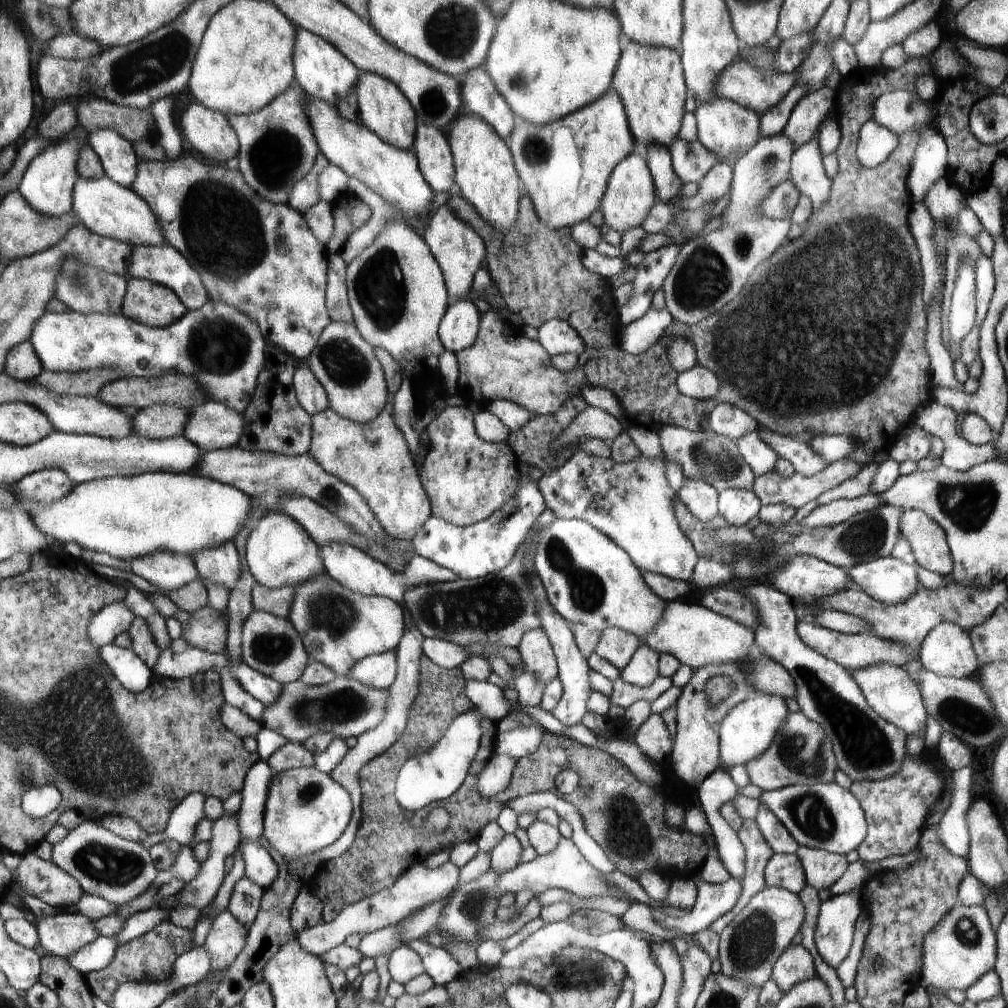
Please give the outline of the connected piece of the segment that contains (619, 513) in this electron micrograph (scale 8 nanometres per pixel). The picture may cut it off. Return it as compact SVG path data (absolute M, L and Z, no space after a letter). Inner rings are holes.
M580 450L560 469L542 476L538 486L541 487L546 508L554 510L556 517L586 520L620 546L640 570L678 581L691 582L700 556L696 554L692 542L680 530L678 520L674 516L674 502L679 500L678 492L668 484L666 464L660 458L656 460L640 455L630 462L616 464L610 457L588 455Z

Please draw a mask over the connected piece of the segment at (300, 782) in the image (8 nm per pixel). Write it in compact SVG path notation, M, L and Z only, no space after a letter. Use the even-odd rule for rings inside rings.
M315 767L273 772L266 796L264 836L285 861L292 861L316 854L338 840L352 821L352 815L349 792L330 775Z

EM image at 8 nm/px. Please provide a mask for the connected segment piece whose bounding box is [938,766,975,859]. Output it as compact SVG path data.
M972 766L960 768L954 772L954 792L948 810L938 824L938 838L942 846L960 858L967 859L970 851L970 834L968 832L968 810L972 805Z

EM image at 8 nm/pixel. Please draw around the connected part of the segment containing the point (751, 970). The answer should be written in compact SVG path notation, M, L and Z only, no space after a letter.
M775 887L760 890L720 934L721 972L728 978L740 978L742 982L764 986L771 980L775 961L801 931L804 914L804 904L798 894Z

